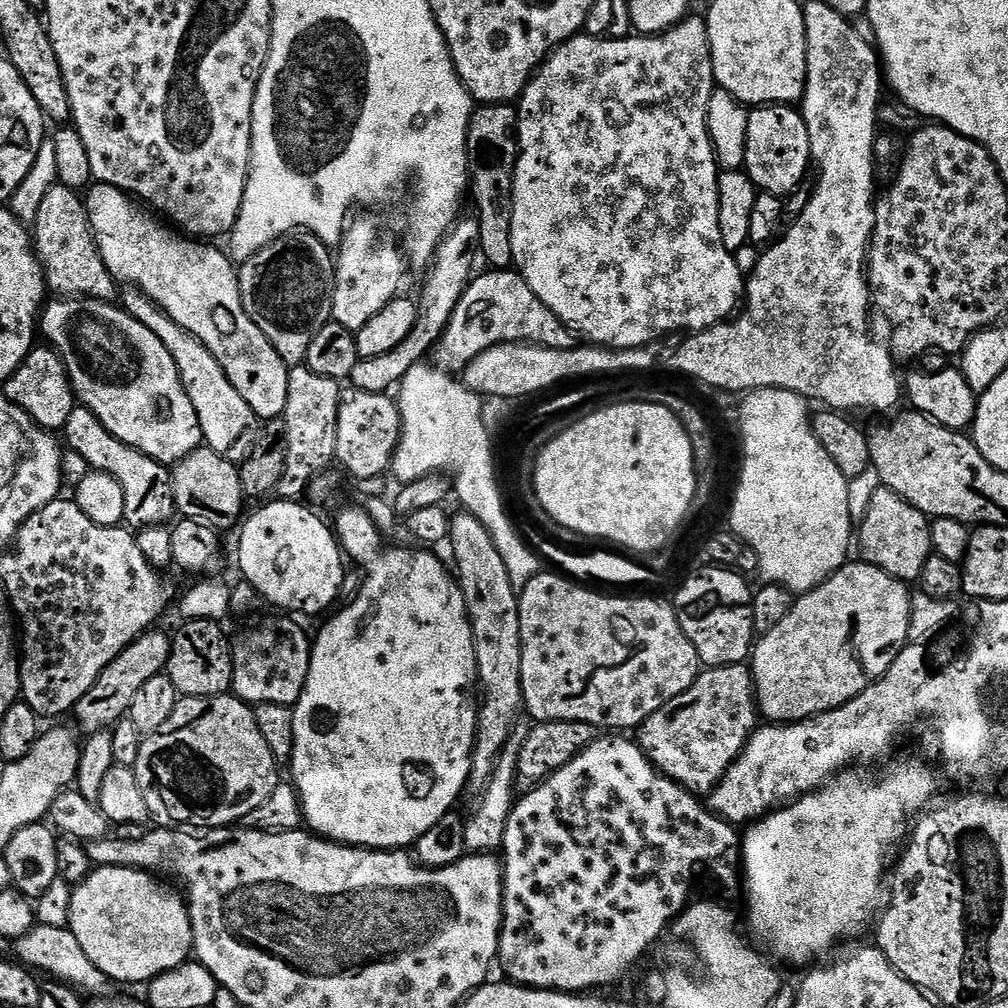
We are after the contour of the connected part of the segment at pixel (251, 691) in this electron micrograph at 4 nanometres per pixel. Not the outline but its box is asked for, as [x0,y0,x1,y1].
[231,614,313,706]

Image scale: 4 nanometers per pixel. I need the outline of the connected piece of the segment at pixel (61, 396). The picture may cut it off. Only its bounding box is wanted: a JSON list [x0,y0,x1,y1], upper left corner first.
[2,346,78,430]

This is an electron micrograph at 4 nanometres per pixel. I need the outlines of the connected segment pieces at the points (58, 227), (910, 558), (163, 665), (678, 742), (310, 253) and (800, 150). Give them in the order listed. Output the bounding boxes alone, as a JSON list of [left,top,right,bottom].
[[32,184,120,303],[858,486,934,581],[74,630,172,734],[634,663,758,798],[239,230,336,366],[743,104,812,197]]

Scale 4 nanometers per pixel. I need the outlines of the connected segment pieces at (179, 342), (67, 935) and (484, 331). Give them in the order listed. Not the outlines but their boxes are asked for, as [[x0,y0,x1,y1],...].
[[122,286,262,466],[14,922,114,998],[434,275,561,374]]

